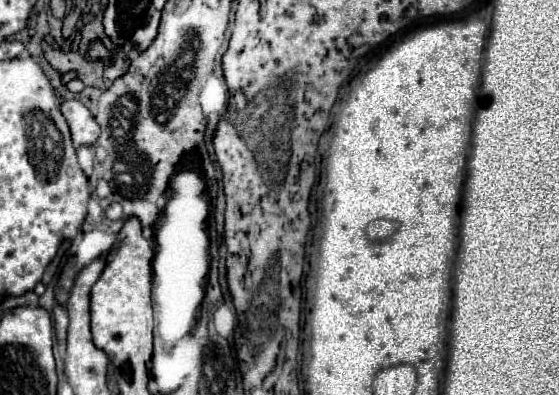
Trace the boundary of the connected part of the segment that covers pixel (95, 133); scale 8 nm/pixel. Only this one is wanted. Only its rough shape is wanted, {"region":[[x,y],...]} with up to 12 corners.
{"region":[[78,100],[62,102],[76,150],[100,136],[90,110]]}

